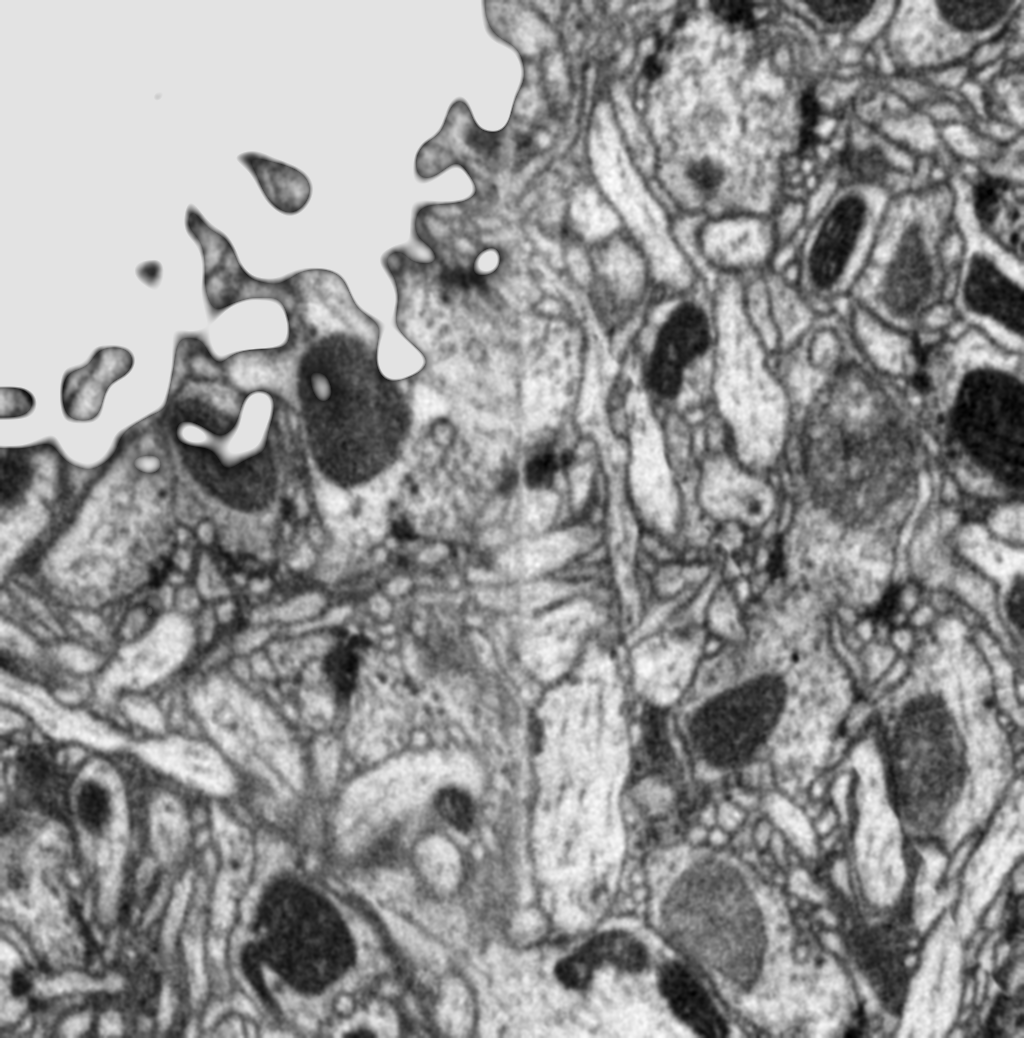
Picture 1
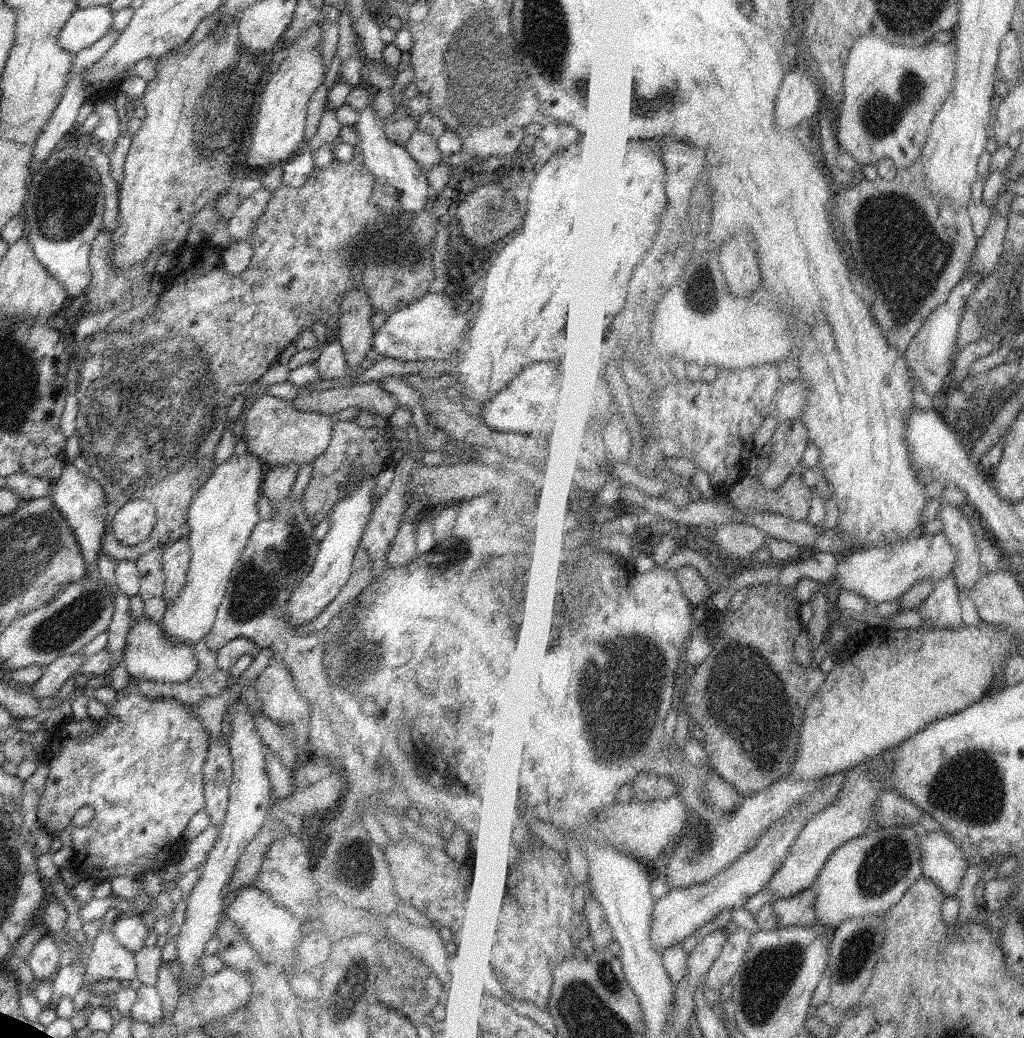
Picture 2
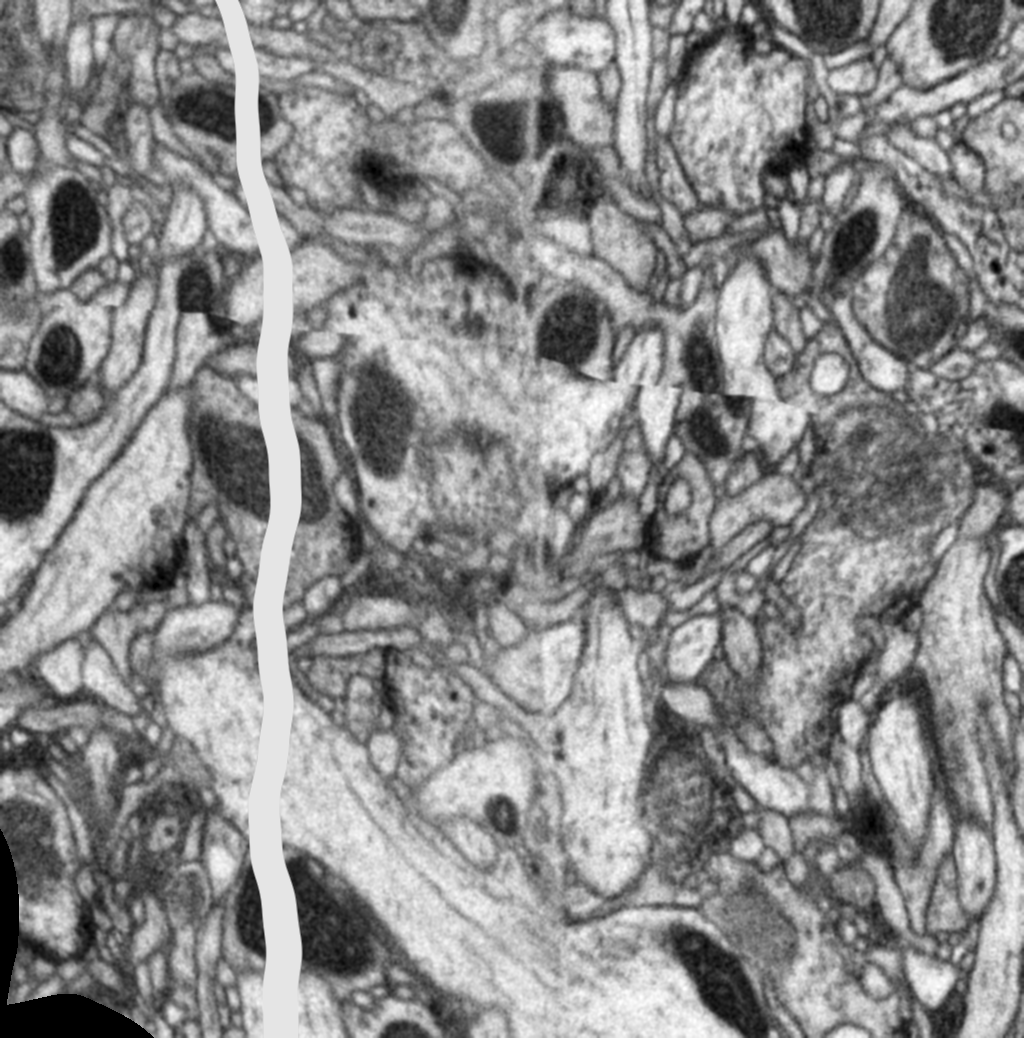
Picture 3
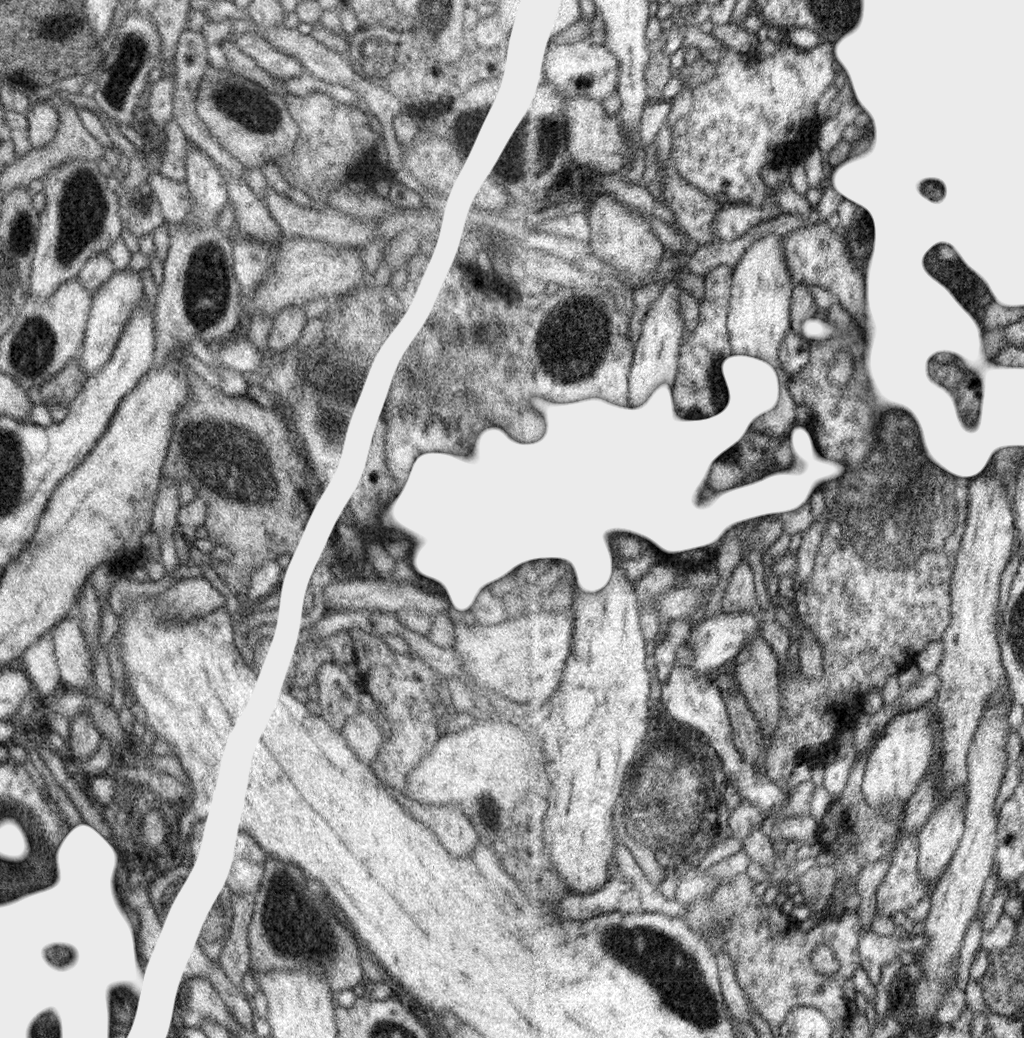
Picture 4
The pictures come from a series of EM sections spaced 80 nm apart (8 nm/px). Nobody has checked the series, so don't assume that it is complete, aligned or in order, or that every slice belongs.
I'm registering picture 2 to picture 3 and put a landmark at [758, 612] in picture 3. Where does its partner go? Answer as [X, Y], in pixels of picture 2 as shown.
[328, 322]

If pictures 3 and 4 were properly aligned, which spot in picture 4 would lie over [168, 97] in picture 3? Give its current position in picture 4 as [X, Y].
[188, 78]

